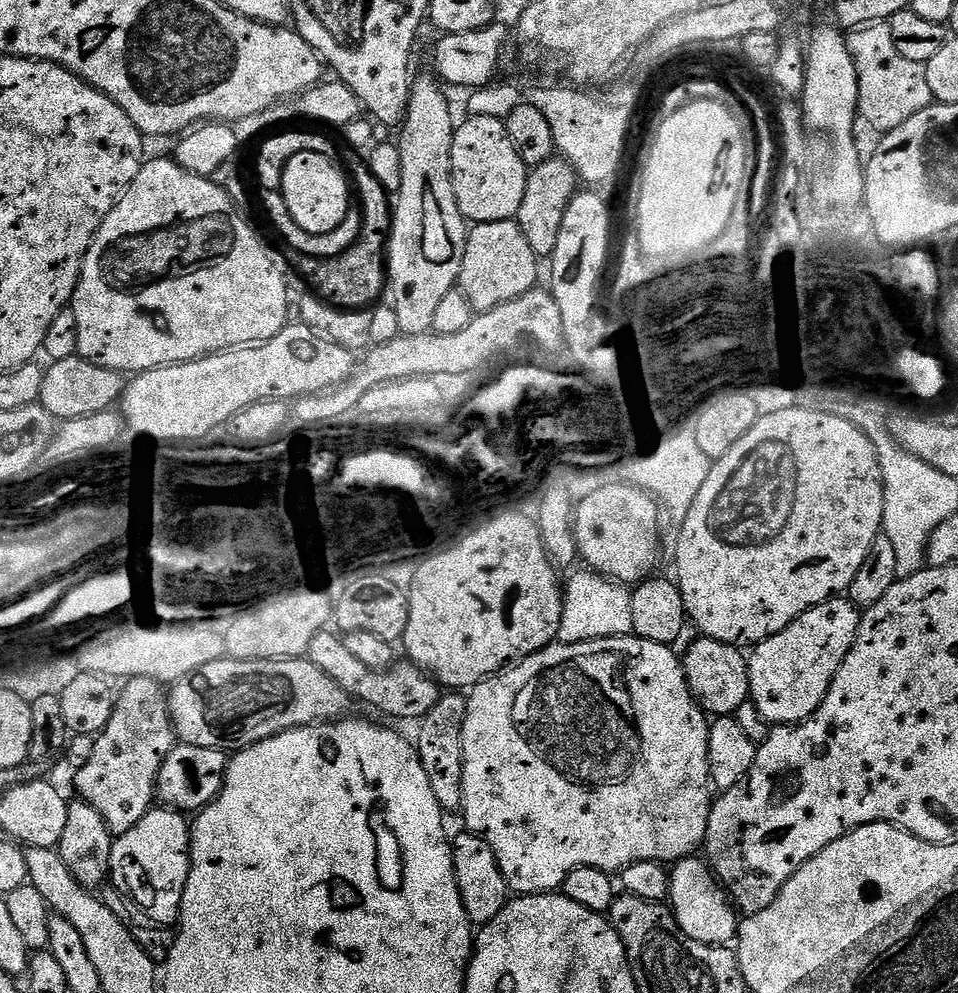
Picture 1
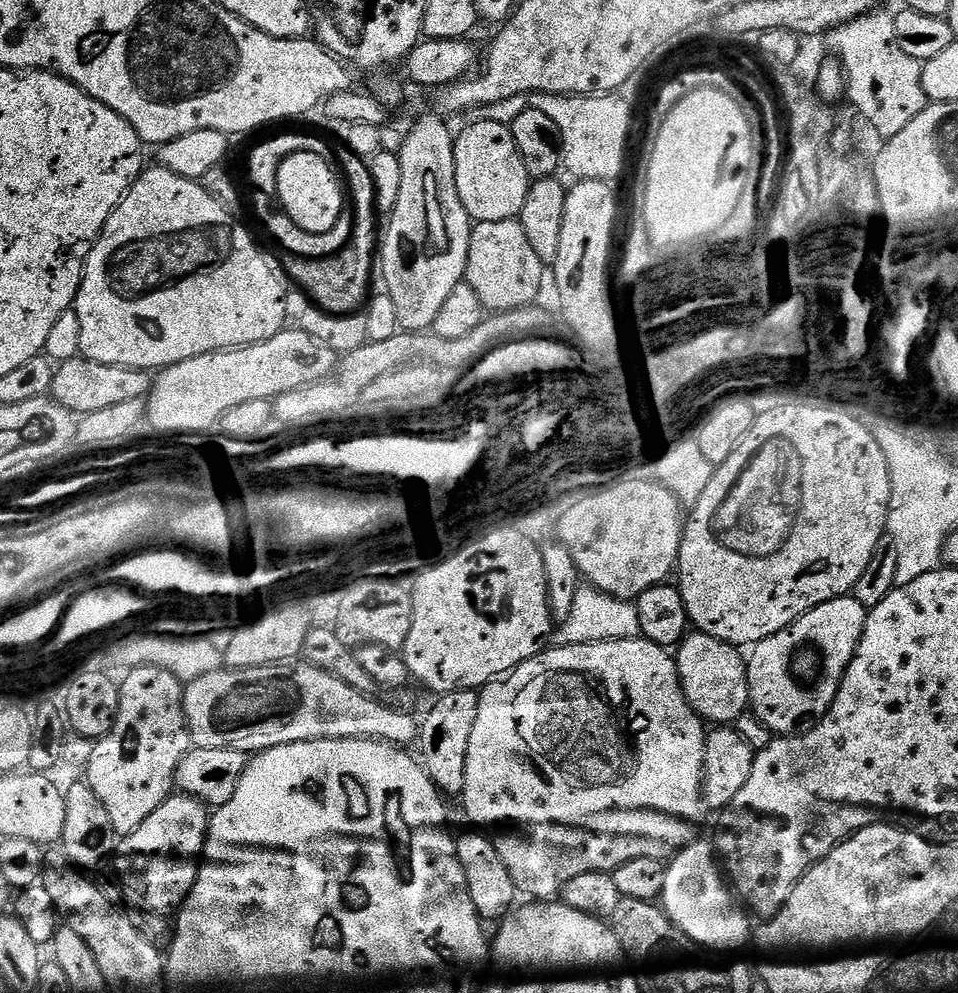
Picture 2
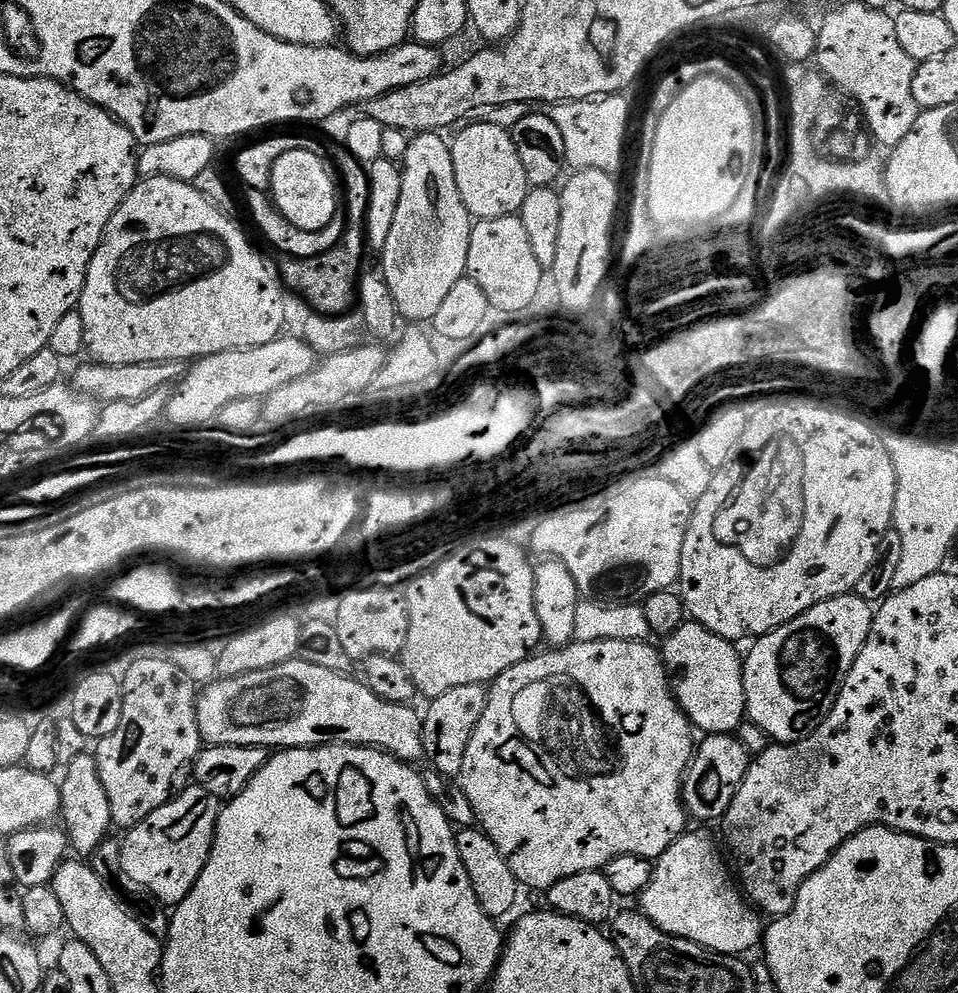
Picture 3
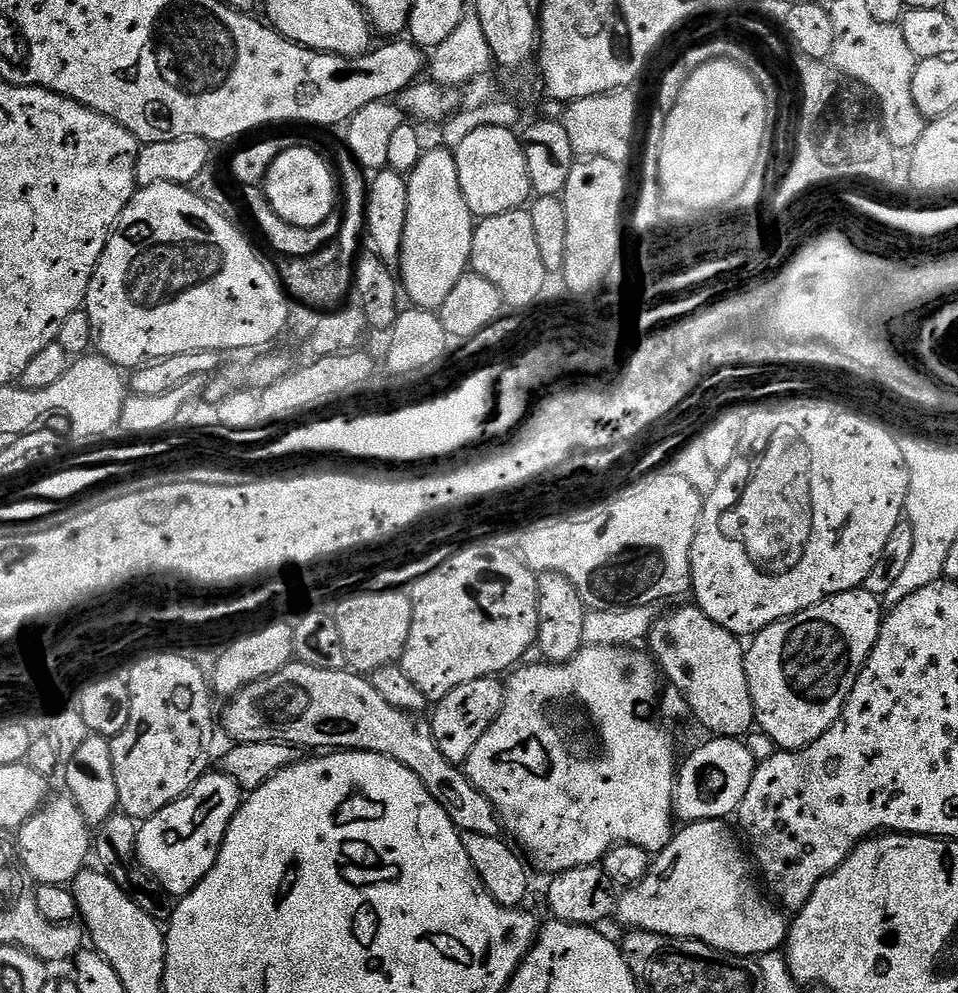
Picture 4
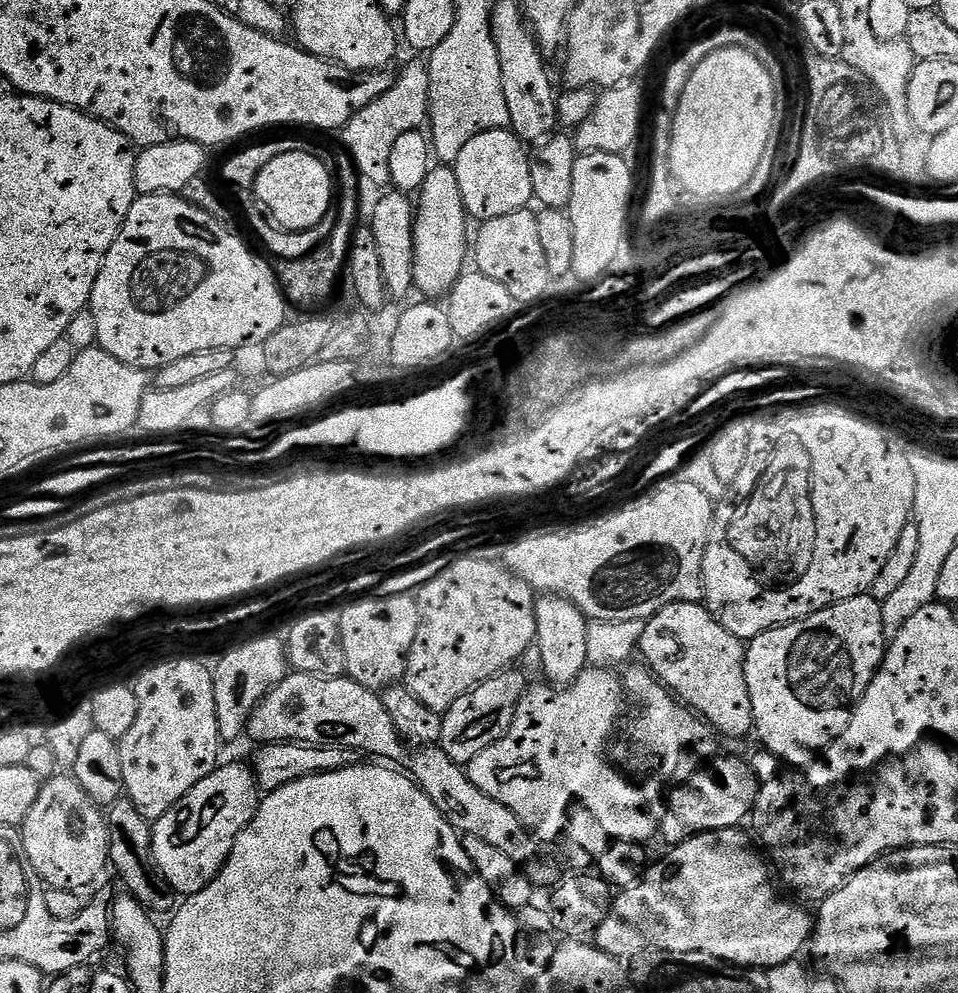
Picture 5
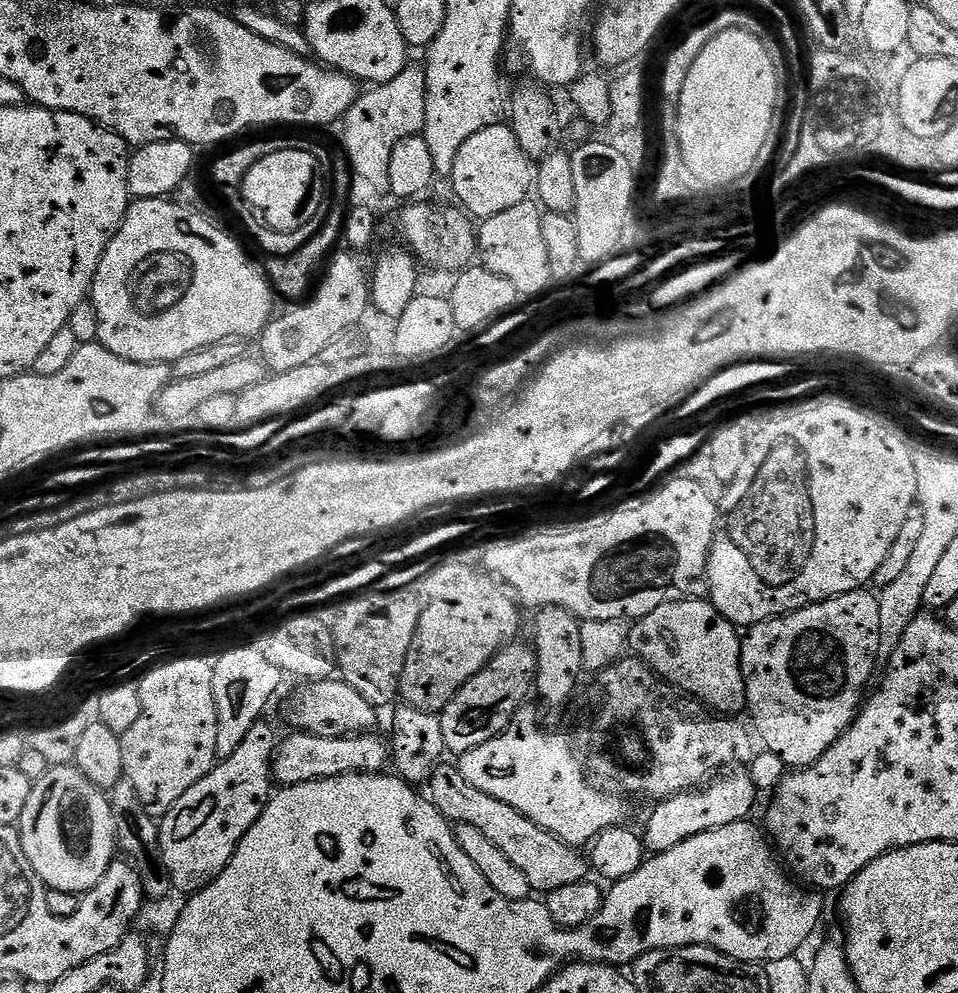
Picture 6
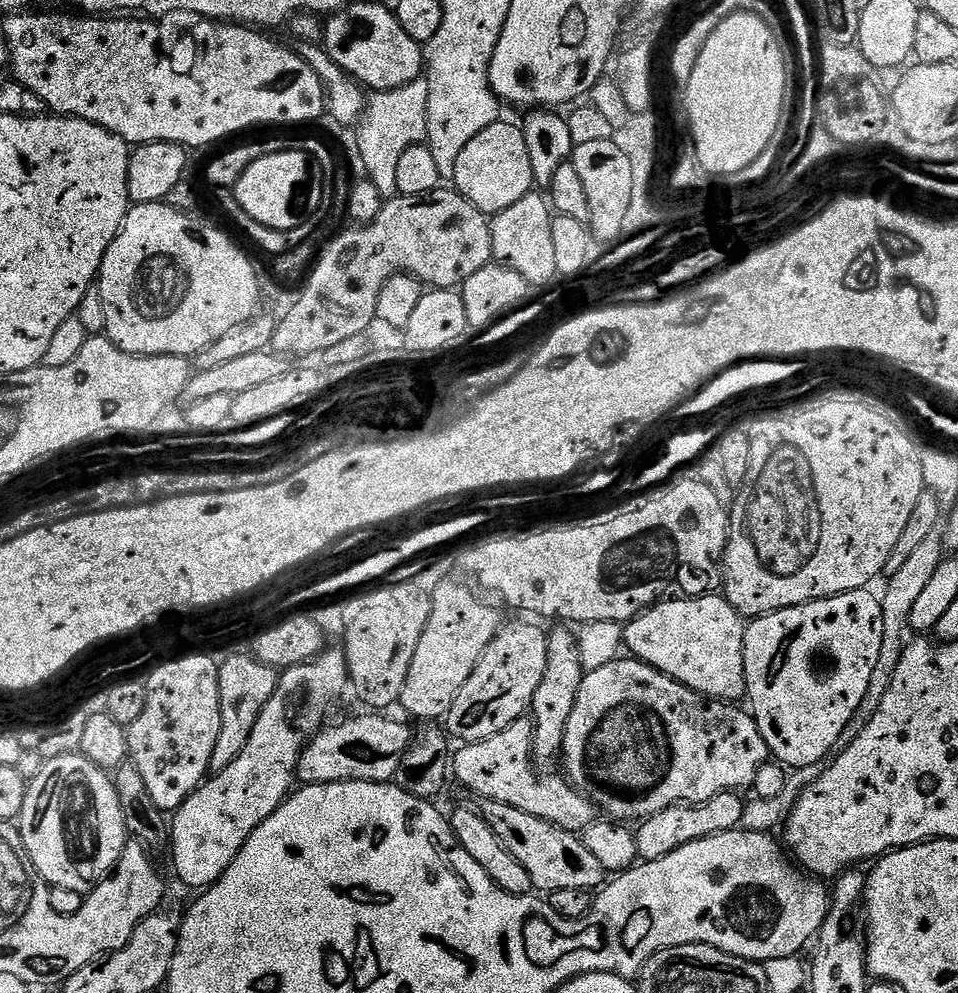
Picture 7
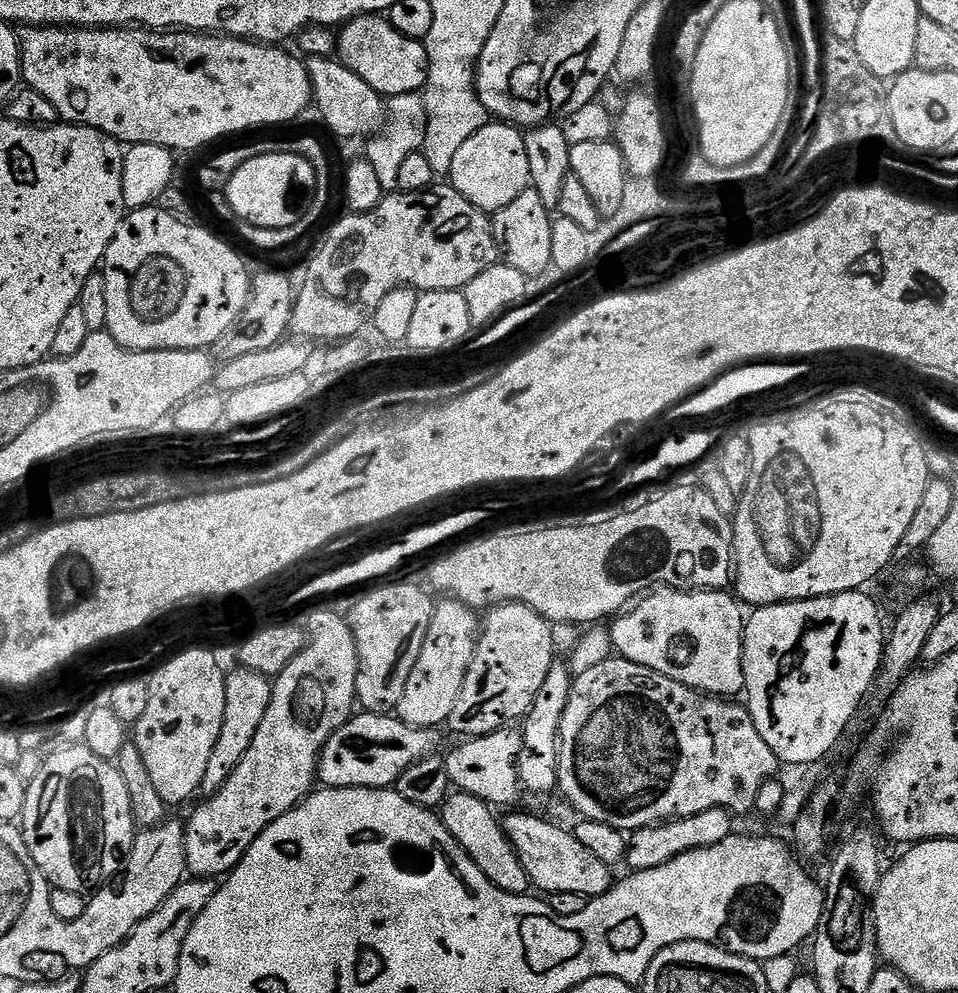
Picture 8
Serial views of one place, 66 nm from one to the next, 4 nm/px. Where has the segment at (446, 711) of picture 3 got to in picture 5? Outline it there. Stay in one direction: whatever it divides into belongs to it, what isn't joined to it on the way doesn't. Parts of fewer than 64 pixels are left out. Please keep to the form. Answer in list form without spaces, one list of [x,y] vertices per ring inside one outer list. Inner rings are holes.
[[[504,670],[495,676],[475,684],[462,698],[458,698],[442,716],[442,734],[438,741],[438,747],[445,752],[456,764],[466,766],[486,746],[490,746],[499,740],[509,726],[516,713],[516,705],[525,694],[526,683],[524,676],[516,670]]]

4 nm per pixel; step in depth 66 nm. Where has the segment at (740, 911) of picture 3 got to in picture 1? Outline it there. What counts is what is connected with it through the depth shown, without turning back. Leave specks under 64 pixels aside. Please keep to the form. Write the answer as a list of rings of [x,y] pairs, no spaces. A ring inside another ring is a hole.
[[[700,858],[681,860],[671,869],[670,907],[678,926],[692,940],[709,946],[724,946],[735,941],[738,912],[729,895],[718,883],[713,871]]]

